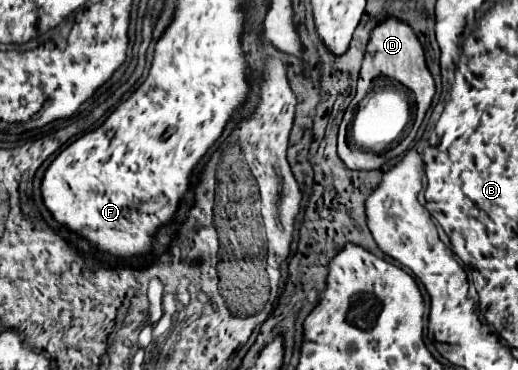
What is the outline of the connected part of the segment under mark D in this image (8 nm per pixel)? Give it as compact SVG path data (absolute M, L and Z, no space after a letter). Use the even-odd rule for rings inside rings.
M389 16L387 20L383 20L381 24L377 24L371 30L365 60L363 60L363 66L359 72L359 82L357 82L359 98L363 98L363 94L371 90L371 82L377 76L389 76L393 80L399 80L405 88L409 88L415 94L415 124L419 126L427 108L431 106L431 100L435 94L435 84L433 84L431 72L425 66L425 54L423 54L423 46L419 42L419 38L415 36L415 32L411 30L411 26L407 22L393 18L393 16Z

